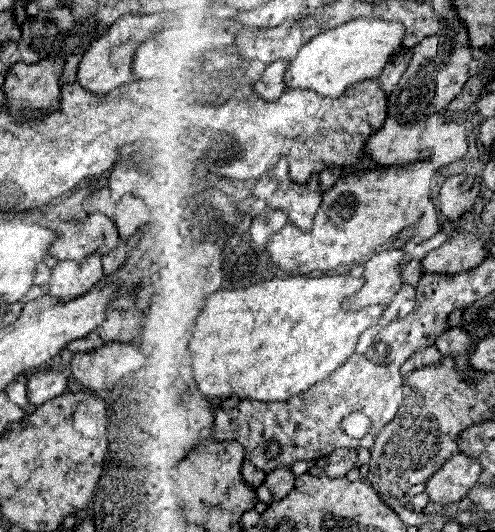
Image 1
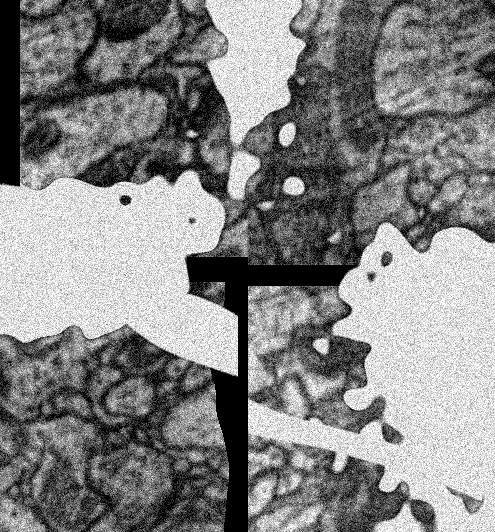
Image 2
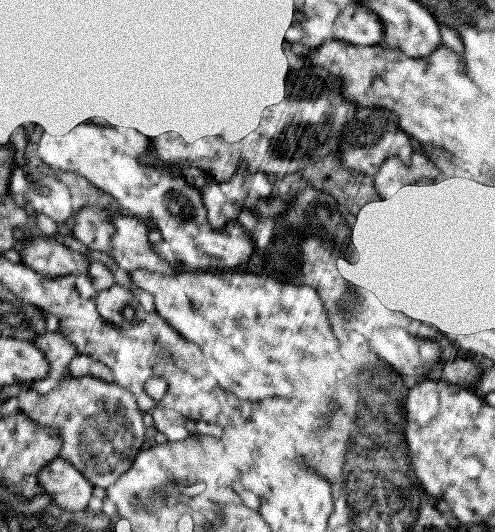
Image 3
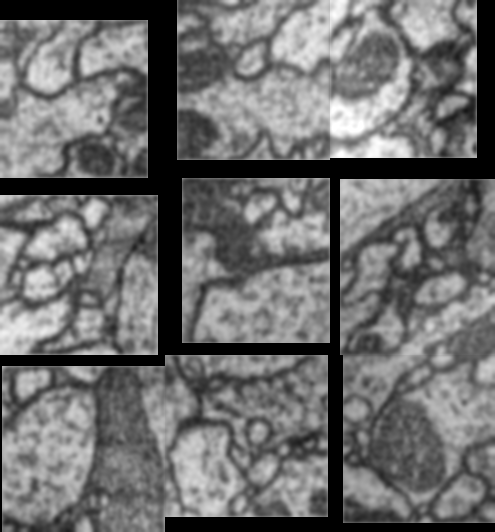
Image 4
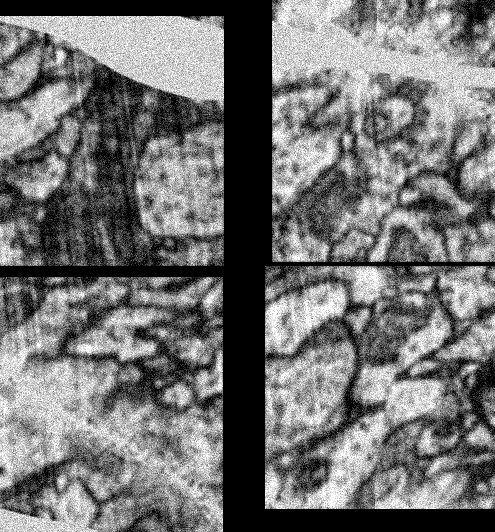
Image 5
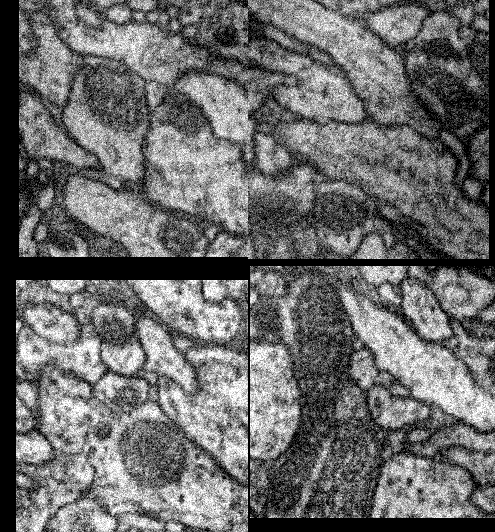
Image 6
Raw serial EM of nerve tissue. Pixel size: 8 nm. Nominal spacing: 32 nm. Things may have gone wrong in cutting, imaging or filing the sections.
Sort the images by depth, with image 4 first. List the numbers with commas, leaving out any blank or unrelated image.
4, 1, 3, 2, 5, 6

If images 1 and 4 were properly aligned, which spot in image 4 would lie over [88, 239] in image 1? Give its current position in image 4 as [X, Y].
[58, 238]

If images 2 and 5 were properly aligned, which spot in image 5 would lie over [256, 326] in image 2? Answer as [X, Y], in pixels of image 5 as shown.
[31, 446]

